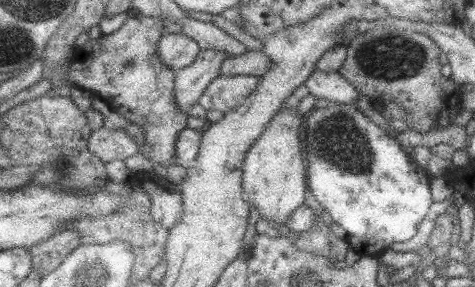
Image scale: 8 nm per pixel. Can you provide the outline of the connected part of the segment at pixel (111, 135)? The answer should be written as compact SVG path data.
M105 127L93 131L89 149L105 164L112 160L125 161L140 155L141 146L125 130L108 130Z

